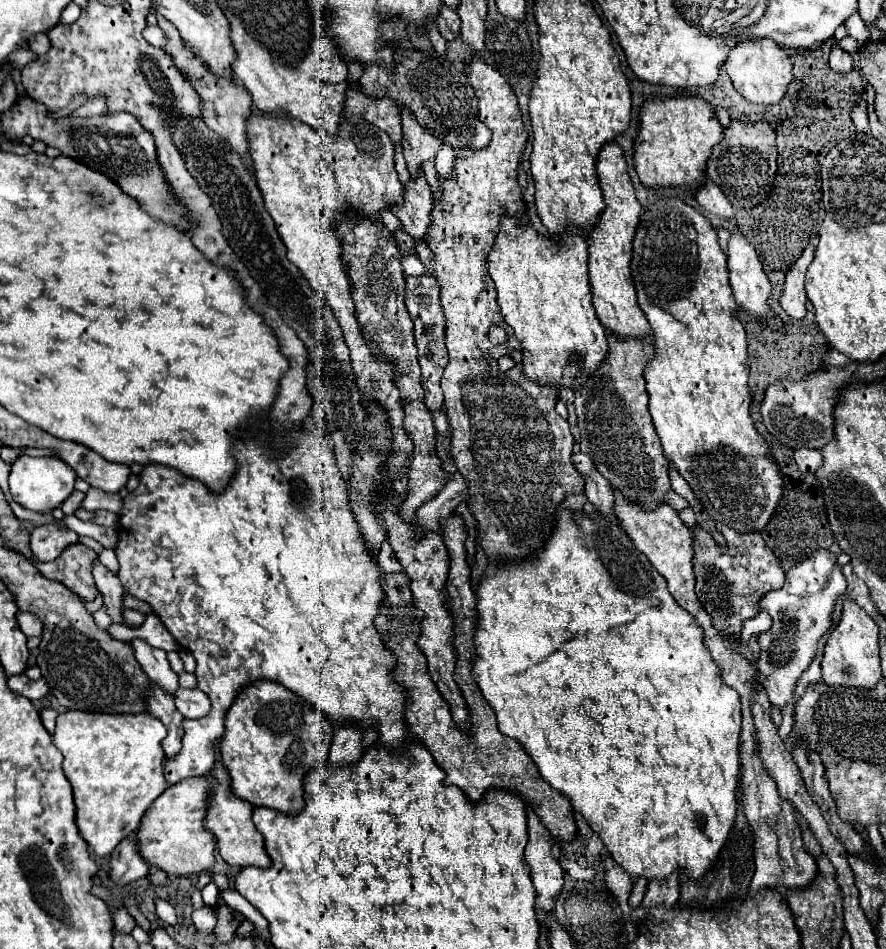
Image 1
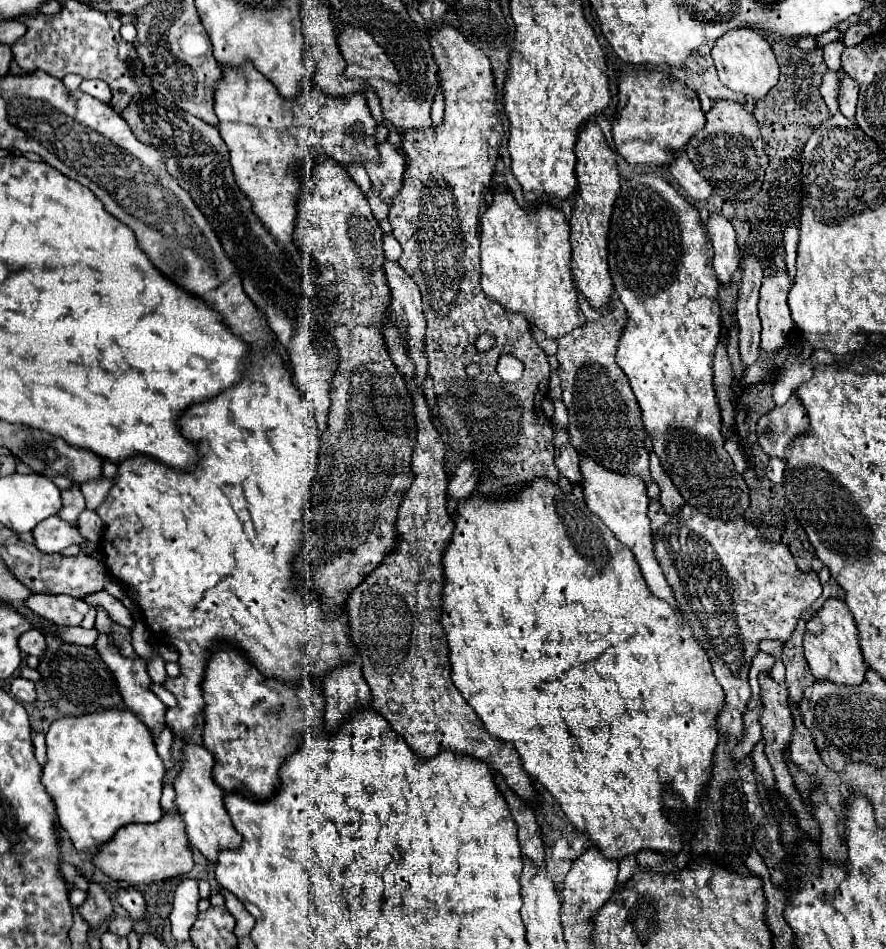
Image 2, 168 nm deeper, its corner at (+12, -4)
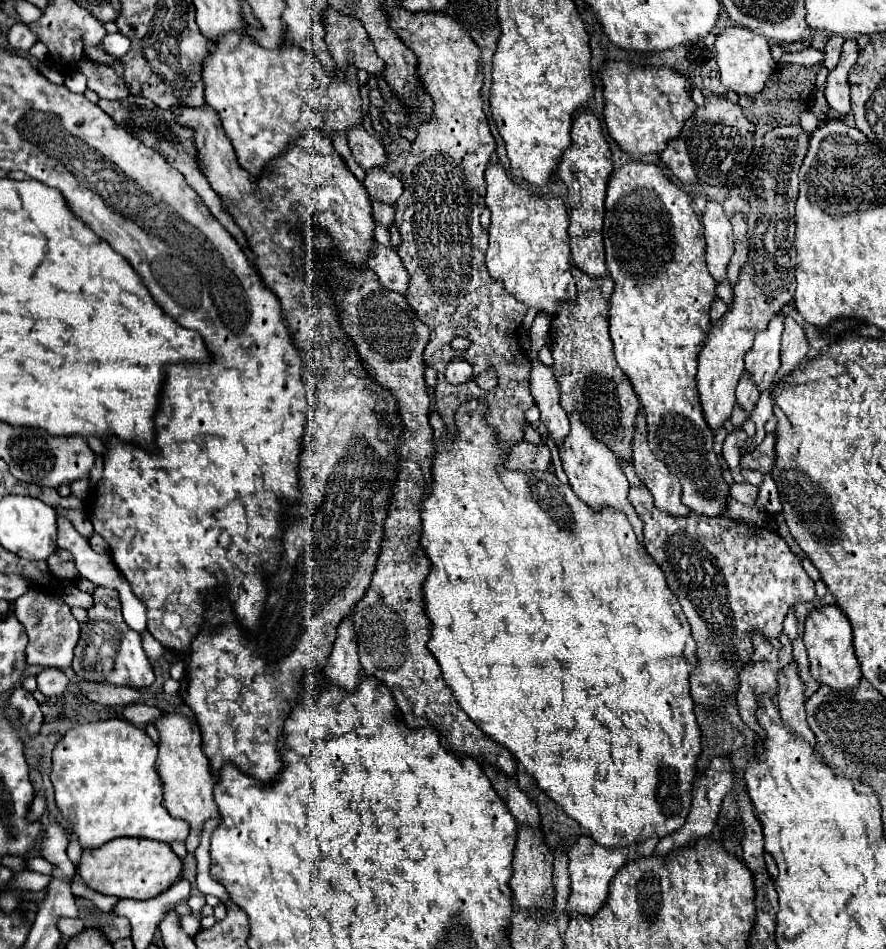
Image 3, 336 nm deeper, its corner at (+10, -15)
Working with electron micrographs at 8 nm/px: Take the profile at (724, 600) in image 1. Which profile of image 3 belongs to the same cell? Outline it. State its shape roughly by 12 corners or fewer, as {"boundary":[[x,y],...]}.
{"boundary":[[629,501],[697,643],[691,697],[723,709],[751,629],[817,597],[777,533]]}

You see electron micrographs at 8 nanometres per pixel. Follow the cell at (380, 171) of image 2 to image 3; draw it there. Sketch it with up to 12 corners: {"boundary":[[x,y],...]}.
{"boundary":[[363,125],[347,131],[353,157],[365,171],[383,163],[385,147]]}

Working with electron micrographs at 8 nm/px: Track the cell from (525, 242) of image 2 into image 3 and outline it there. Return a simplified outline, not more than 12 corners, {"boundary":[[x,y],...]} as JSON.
{"boundary":[[489,163],[489,275],[553,315],[577,293],[563,199]]}

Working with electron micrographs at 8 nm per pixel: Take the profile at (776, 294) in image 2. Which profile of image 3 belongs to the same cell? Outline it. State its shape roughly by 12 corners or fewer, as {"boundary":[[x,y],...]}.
{"boundary":[[785,315],[755,335],[745,373],[767,391],[781,367],[779,347]]}

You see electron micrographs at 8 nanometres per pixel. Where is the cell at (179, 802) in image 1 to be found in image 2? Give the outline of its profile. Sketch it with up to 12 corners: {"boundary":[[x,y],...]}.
{"boundary":[[179,812],[127,824],[93,858],[149,884],[195,868]]}

